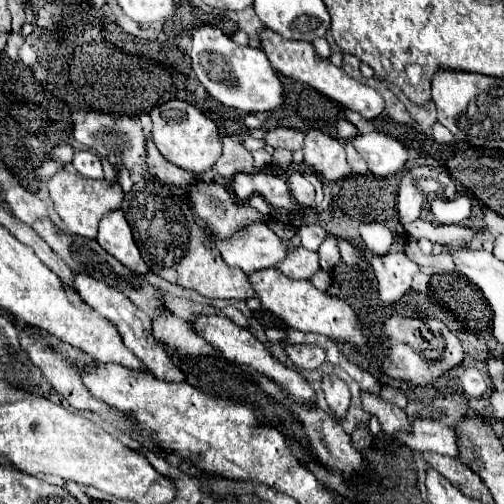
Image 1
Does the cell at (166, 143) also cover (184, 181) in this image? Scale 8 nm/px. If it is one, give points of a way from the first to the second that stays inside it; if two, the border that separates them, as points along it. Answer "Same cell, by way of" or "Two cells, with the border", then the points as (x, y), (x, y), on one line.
Two cells, with the border (149, 136), (161, 152), (161, 155), (169, 163), (197, 176)

